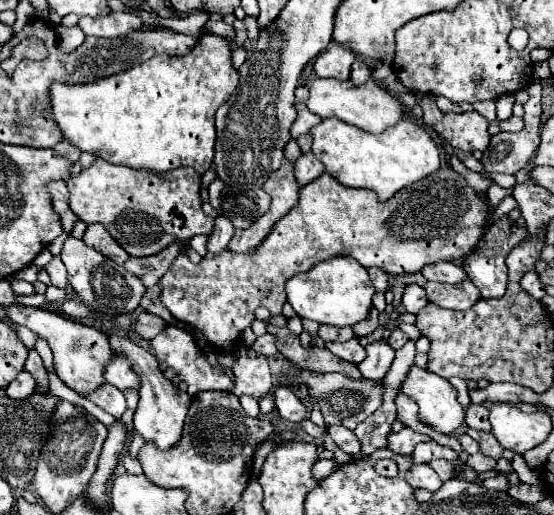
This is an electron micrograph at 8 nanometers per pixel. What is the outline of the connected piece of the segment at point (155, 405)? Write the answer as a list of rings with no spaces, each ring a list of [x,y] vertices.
[[[111,331],[109,335],[109,341],[111,341],[111,349],[113,351],[121,351],[127,355],[127,359],[131,361],[133,365],[133,371],[141,377],[141,399],[139,399],[139,405],[137,405],[137,411],[135,411],[135,417],[133,417],[133,427],[135,431],[145,439],[145,441],[151,441],[155,443],[159,449],[169,449],[173,447],[179,437],[181,437],[181,431],[183,431],[183,419],[187,415],[187,409],[191,405],[191,397],[181,391],[173,381],[169,381],[163,371],[159,369],[159,361],[143,347],[131,343],[127,337],[123,337],[121,333],[117,331]]]

